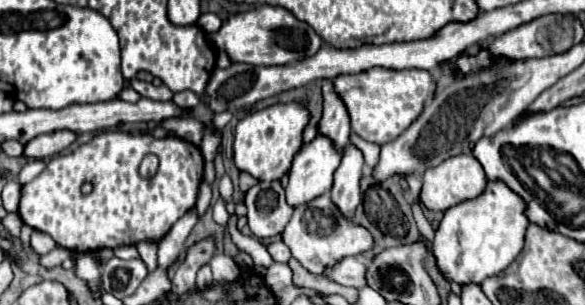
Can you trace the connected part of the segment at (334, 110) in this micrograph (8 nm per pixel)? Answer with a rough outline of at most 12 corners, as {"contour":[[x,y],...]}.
{"contour":[[322,80],[324,114],[320,134],[332,134],[336,146],[350,140],[346,104],[334,92],[332,80]]}

